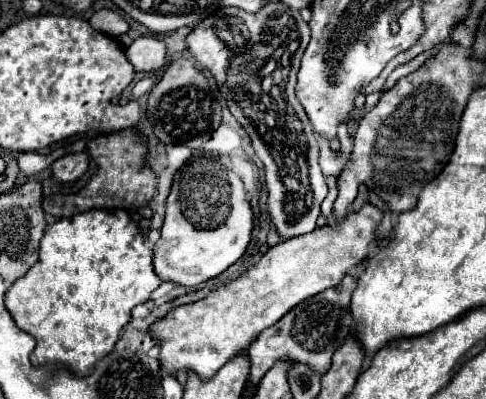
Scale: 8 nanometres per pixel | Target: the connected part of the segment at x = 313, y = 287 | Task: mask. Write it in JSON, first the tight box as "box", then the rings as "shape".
{"box":[150,204,382,380],"shape":[[[364,204],[358,212],[348,214],[342,222],[328,224],[324,228],[316,228],[310,234],[290,238],[290,240],[280,240],[276,246],[272,246],[256,266],[252,266],[248,272],[238,276],[234,282],[210,292],[206,298],[174,308],[168,312],[162,320],[156,320],[150,326],[150,334],[156,338],[160,346],[160,368],[166,376],[174,376],[184,370],[184,372],[196,372],[202,380],[212,380],[216,372],[230,362],[234,356],[238,356],[242,350],[248,350],[248,346],[270,326],[274,326],[288,310],[298,306],[310,296],[316,296],[324,292],[326,288],[336,286],[344,274],[360,264],[368,256],[370,244],[376,240],[376,226],[382,218],[382,212],[372,206]]]}

